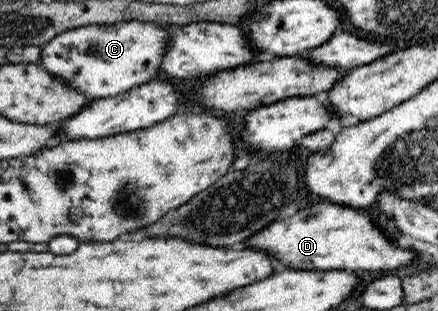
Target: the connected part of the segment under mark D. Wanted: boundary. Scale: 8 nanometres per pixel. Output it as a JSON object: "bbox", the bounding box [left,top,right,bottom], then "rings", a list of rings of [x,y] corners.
{"bbox":[246,202,418,271],"rings":[[[329,202],[317,203],[298,211],[296,215],[292,215],[292,219],[272,223],[270,227],[258,231],[246,241],[246,247],[268,251],[268,255],[272,255],[282,267],[302,271],[396,271],[418,257],[414,251],[396,249],[382,230],[374,225],[376,222],[372,210],[357,210]]]}

